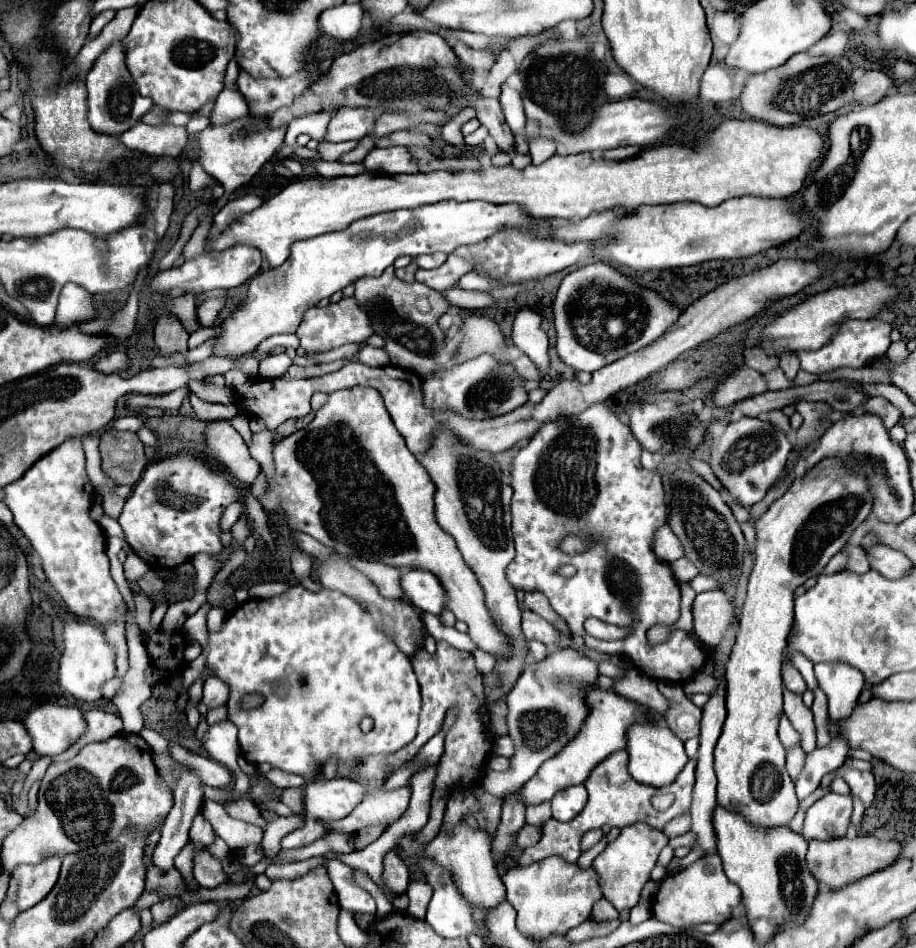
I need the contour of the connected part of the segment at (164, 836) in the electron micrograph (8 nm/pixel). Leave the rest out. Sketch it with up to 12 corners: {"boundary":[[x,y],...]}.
{"boundary":[[155,756],[175,776],[175,804],[165,818],[153,862],[167,870],[189,842],[203,786],[183,764]]}

